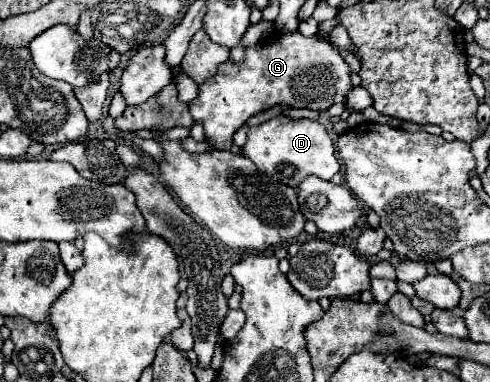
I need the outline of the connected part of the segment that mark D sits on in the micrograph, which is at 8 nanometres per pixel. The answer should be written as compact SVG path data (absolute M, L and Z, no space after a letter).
M277 116L259 126L251 126L247 132L247 142L243 146L243 154L253 160L253 164L261 172L291 188L297 188L299 182L311 174L323 180L331 180L331 176L337 174L341 168L339 160L335 158L333 140L321 122L293 120L287 116Z

